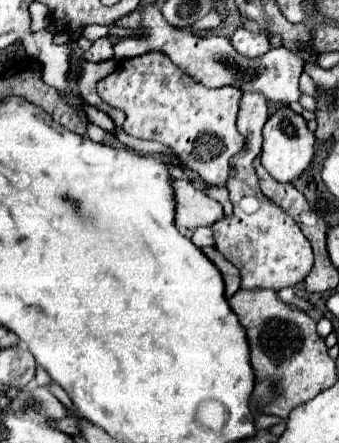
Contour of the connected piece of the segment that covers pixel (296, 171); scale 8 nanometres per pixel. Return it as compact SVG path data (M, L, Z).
M281 106L263 126L263 152L261 162L265 170L279 182L291 182L297 178L313 160L315 136L309 132L307 122L301 114L293 112L289 106Z

